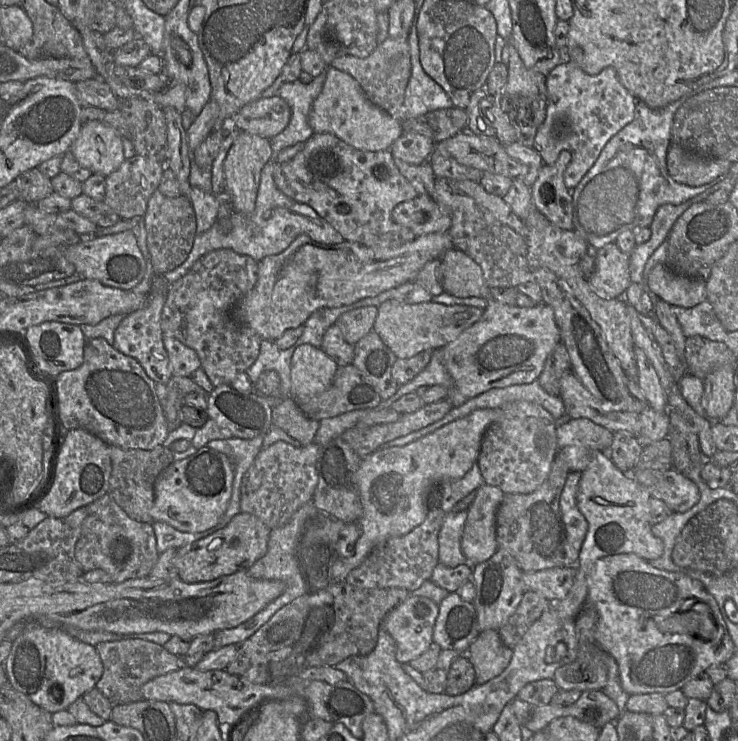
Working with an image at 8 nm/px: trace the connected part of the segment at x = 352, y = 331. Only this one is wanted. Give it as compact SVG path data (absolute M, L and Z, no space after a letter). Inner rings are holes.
M366 306L344 313L335 324L341 330L344 339L355 345L373 330L377 315L378 307Z

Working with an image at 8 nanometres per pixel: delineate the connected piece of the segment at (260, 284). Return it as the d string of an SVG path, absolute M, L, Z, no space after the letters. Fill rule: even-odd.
M433 232L416 236L398 246L365 246L344 240L338 244L321 244L308 235L299 235L283 252L270 255L258 262L258 278L255 286L234 304L230 315L237 323L253 329L262 339L275 341L286 330L304 325L316 310L337 308L353 304L368 297L413 281L420 269L430 260L455 248L450 234Z

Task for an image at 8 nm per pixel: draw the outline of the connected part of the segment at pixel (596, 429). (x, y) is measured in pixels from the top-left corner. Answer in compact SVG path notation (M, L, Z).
M587 418L558 421L557 457L560 457L570 472L586 469L591 453L607 453L613 441L613 433Z

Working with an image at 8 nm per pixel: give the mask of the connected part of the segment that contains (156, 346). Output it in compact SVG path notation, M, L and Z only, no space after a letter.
M163 275L152 277L152 287L146 297L146 303L140 309L124 317L115 330L113 344L119 352L136 359L150 379L164 385L167 385L173 376L161 329L161 314L170 286L171 283Z

